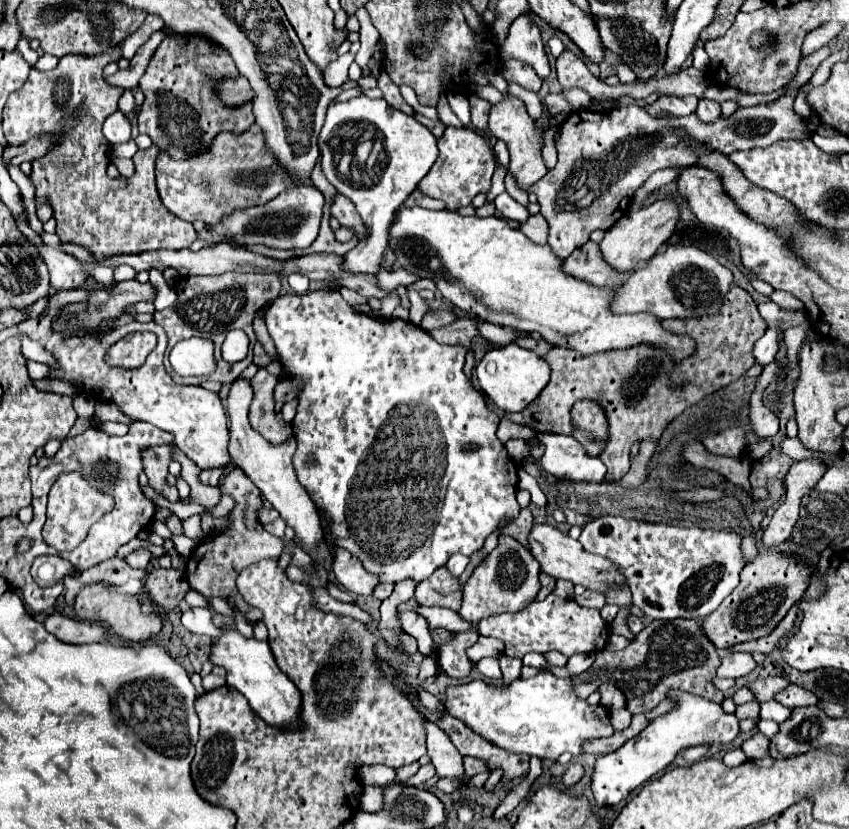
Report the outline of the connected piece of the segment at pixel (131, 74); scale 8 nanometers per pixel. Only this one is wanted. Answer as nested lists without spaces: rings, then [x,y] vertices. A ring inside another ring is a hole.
[[[163,30],[155,32],[155,34],[137,50],[137,54],[135,54],[133,60],[131,60],[131,66],[129,66],[127,70],[115,72],[113,76],[107,78],[107,82],[109,82],[109,84],[115,84],[115,86],[121,86],[121,88],[135,88],[135,86],[139,84],[141,76],[145,74],[145,68],[147,68],[151,56],[153,56],[155,48],[161,44],[163,38],[165,38],[165,32],[163,32]]]

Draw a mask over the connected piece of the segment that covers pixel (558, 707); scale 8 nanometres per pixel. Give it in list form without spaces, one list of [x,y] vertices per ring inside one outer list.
[[[539,672],[533,678],[517,678],[511,684],[491,684],[485,680],[473,680],[469,684],[461,686],[447,686],[445,690],[445,710],[473,728],[473,732],[479,732],[481,738],[489,740],[491,744],[497,744],[499,748],[513,752],[513,754],[529,754],[537,758],[555,760],[563,752],[571,752],[573,756],[583,754],[583,742],[595,740],[595,738],[607,738],[613,734],[613,726],[609,722],[609,712],[601,704],[589,706],[585,700],[579,700],[571,688],[569,678],[557,678],[551,672]]]

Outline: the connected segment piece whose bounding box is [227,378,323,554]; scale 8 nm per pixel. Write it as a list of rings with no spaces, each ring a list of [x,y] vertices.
[[[247,378],[235,380],[231,384],[229,394],[227,394],[229,456],[231,456],[231,464],[237,466],[237,468],[241,468],[251,478],[251,482],[261,490],[261,494],[265,496],[265,500],[271,502],[271,506],[279,512],[279,516],[285,520],[285,524],[295,530],[295,536],[297,536],[299,544],[303,546],[303,550],[311,554],[317,548],[317,544],[323,540],[323,530],[321,530],[317,508],[315,508],[313,500],[309,498],[309,494],[305,492],[305,488],[297,482],[295,472],[293,472],[291,456],[293,456],[295,446],[297,446],[295,438],[285,440],[281,446],[273,446],[267,440],[263,440],[263,436],[259,436],[249,426],[249,420],[247,420],[251,402],[253,402],[251,380],[247,380]]]

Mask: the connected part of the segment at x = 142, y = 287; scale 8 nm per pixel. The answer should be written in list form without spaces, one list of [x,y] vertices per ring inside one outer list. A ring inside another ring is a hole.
[[[133,278],[133,280],[127,280],[127,282],[117,282],[113,288],[91,290],[89,310],[87,310],[85,314],[81,314],[81,316],[75,316],[75,318],[79,318],[81,322],[85,322],[85,326],[87,326],[89,330],[97,330],[97,324],[99,324],[99,322],[103,322],[103,320],[111,322],[113,318],[121,316],[129,306],[133,306],[133,304],[137,304],[137,302],[141,302],[141,300],[153,302],[153,298],[155,298],[155,288],[153,288],[151,282],[141,284],[141,282],[135,280],[135,278]]]

